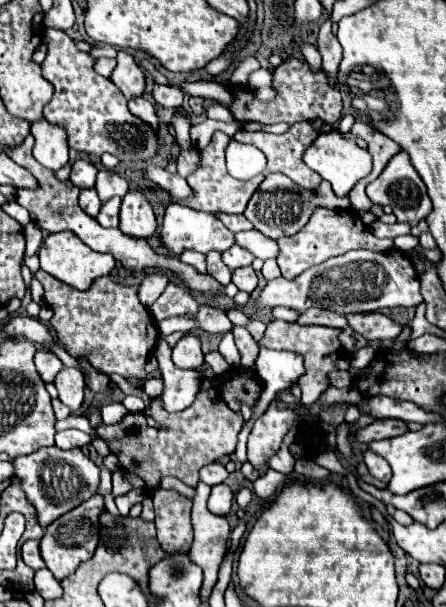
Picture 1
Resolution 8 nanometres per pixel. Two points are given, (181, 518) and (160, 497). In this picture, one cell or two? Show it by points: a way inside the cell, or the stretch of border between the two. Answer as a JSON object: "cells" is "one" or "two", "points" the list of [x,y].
{"cells":"one","points":[[176,513]]}

